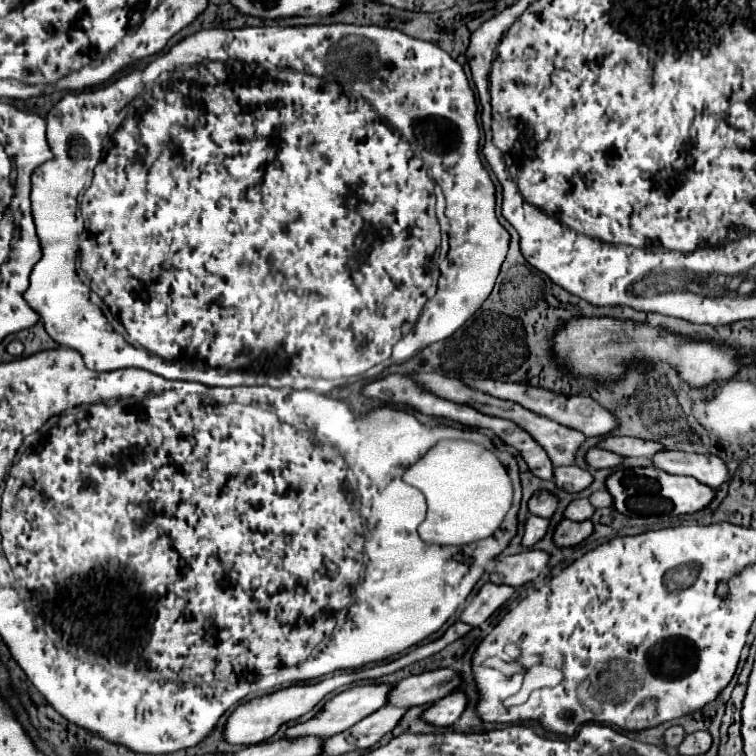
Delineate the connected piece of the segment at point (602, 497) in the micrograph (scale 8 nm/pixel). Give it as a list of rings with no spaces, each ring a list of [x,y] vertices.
[[[596,491],[596,493],[590,495],[590,503],[592,503],[594,507],[612,507],[612,505],[614,505],[612,501],[614,501],[614,499],[610,497],[608,491]]]

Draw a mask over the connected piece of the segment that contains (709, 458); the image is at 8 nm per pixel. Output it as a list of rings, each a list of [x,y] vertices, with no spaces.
[[[666,451],[654,455],[654,467],[672,475],[690,475],[700,483],[718,489],[728,481],[728,467],[718,455]]]

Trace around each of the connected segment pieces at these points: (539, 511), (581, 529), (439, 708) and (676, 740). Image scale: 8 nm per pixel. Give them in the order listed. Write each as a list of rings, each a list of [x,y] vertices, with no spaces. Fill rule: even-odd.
[[[538,491],[538,493],[528,501],[528,509],[530,509],[532,515],[550,519],[550,517],[556,513],[556,509],[558,509],[558,499],[556,499],[550,491]]]
[[[564,519],[564,521],[556,527],[554,543],[556,543],[558,547],[572,547],[572,545],[582,543],[582,541],[584,541],[586,537],[590,537],[592,533],[594,533],[594,523],[592,523],[592,521],[576,523],[576,521]]]
[[[454,691],[448,697],[430,705],[430,709],[422,715],[422,719],[436,725],[436,727],[448,727],[448,725],[452,725],[460,719],[466,705],[468,705],[466,693],[464,691]]]
[[[672,725],[672,727],[664,733],[664,741],[666,741],[668,747],[680,745],[682,739],[684,739],[684,727],[680,727],[680,725]]]

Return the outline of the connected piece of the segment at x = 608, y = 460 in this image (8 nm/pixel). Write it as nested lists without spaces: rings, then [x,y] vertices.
[[[590,449],[590,451],[586,453],[586,461],[588,461],[590,467],[596,467],[596,469],[602,469],[602,467],[612,469],[612,467],[622,465],[624,457],[618,455],[618,453],[610,453],[610,451],[606,451],[606,449]]]

